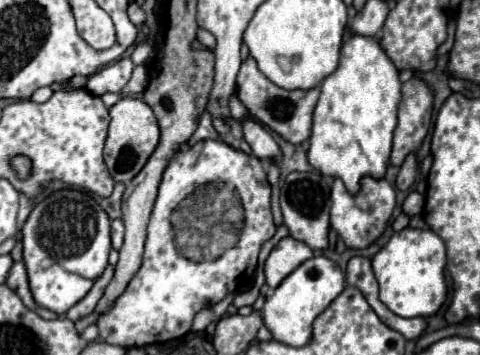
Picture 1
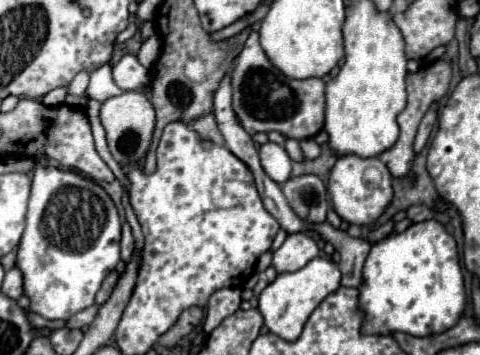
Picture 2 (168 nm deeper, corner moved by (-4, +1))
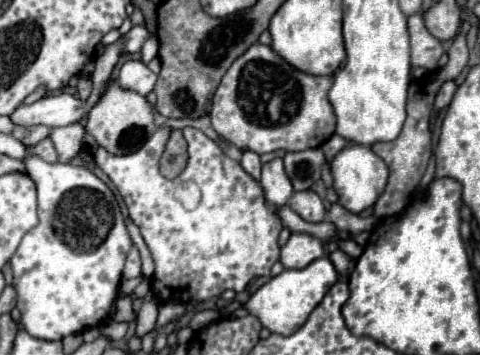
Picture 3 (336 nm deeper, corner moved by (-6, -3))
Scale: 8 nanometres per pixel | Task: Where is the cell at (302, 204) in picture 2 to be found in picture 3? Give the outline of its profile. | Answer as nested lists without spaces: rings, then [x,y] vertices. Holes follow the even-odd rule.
[[[314,190],[294,192],[288,200],[288,206],[308,222],[322,222],[324,214],[326,214],[324,204],[322,204],[320,196]]]

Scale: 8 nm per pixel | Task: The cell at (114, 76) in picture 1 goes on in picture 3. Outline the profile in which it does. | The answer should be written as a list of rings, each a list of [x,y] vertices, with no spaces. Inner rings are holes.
[[[128,60],[120,68],[118,84],[126,90],[134,90],[134,92],[146,96],[148,92],[152,92],[154,84],[156,84],[156,74],[152,70],[148,70],[148,66],[144,62]]]

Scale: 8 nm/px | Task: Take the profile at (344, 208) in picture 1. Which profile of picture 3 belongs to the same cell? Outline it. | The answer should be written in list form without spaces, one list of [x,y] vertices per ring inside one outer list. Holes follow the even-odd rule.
[[[352,144],[336,154],[336,158],[330,164],[332,178],[334,178],[334,190],[338,194],[338,202],[352,214],[360,214],[368,206],[374,206],[378,196],[382,196],[386,182],[388,182],[388,168],[382,158],[378,158],[368,146]]]

